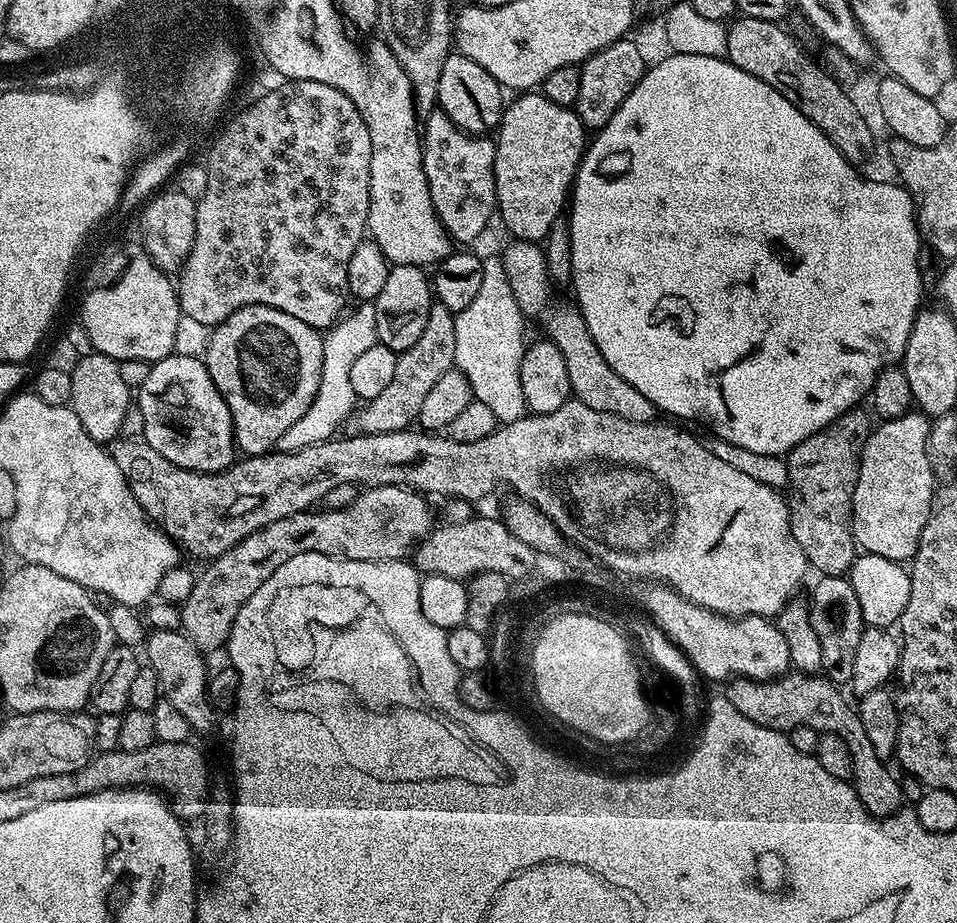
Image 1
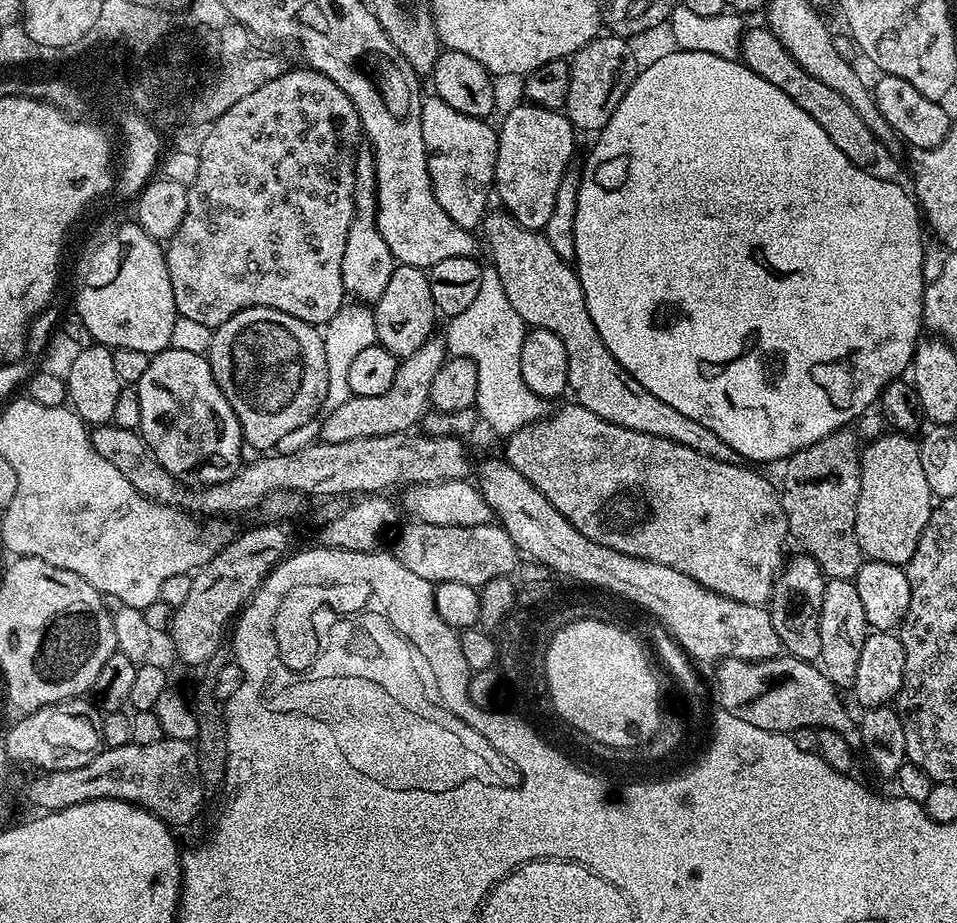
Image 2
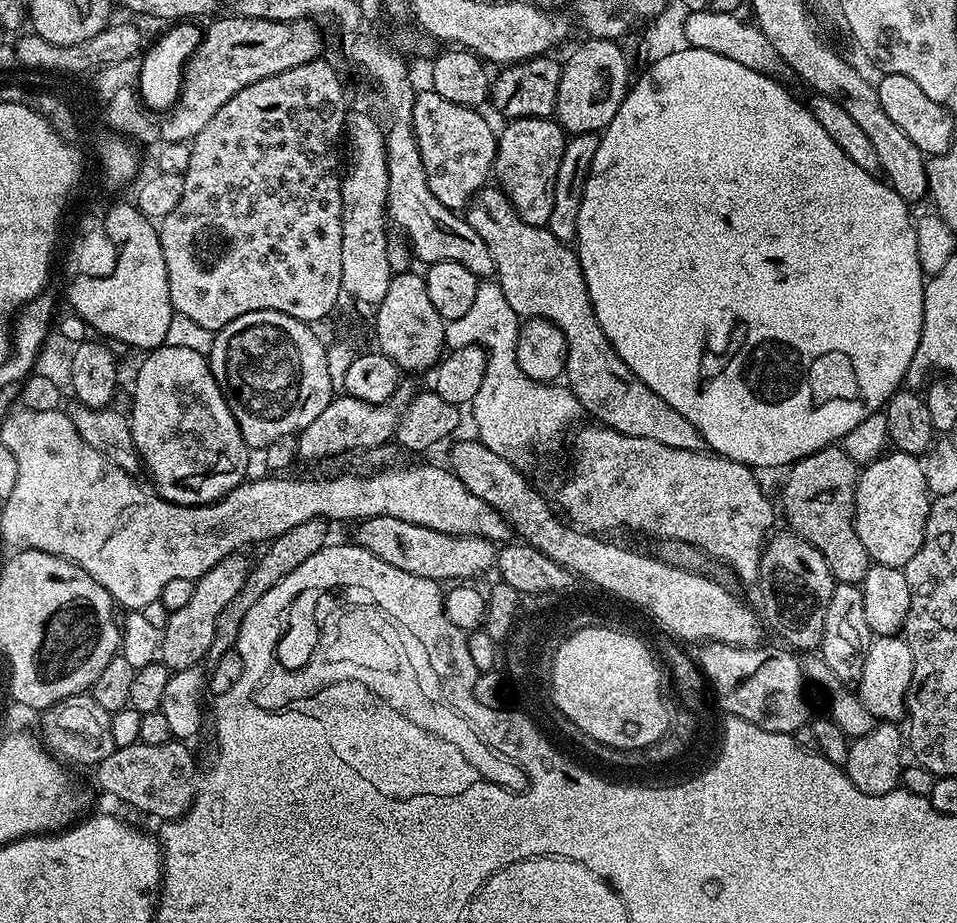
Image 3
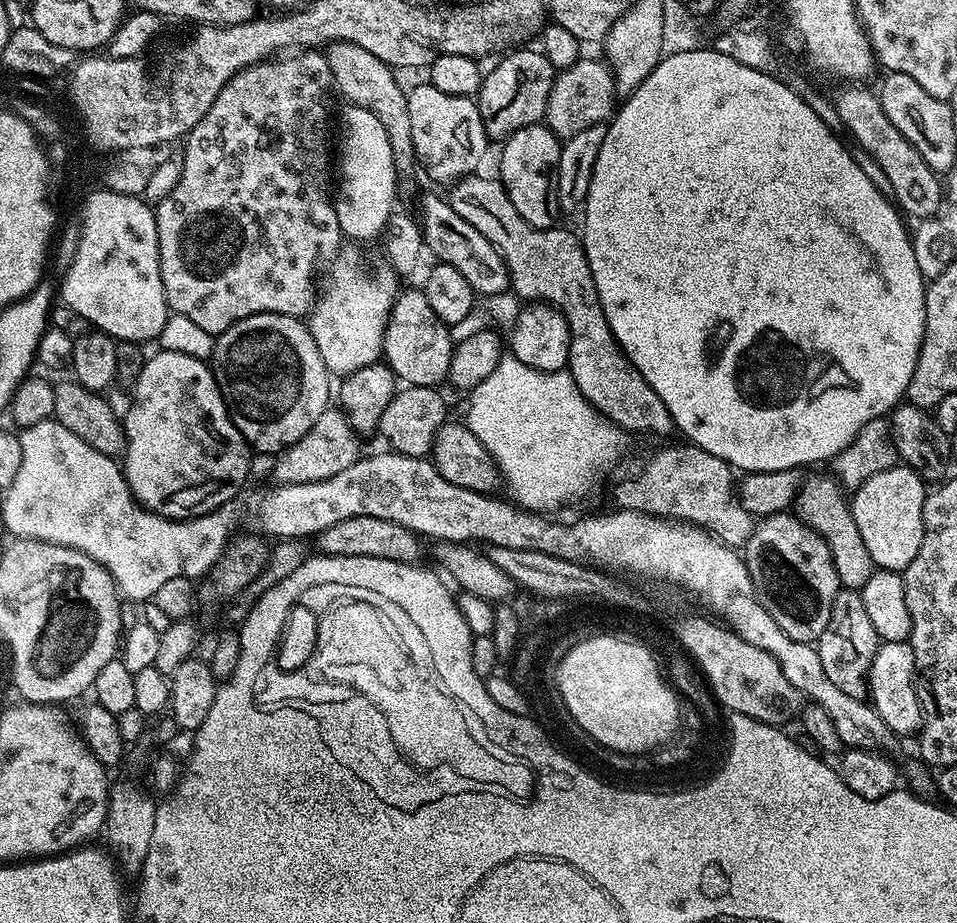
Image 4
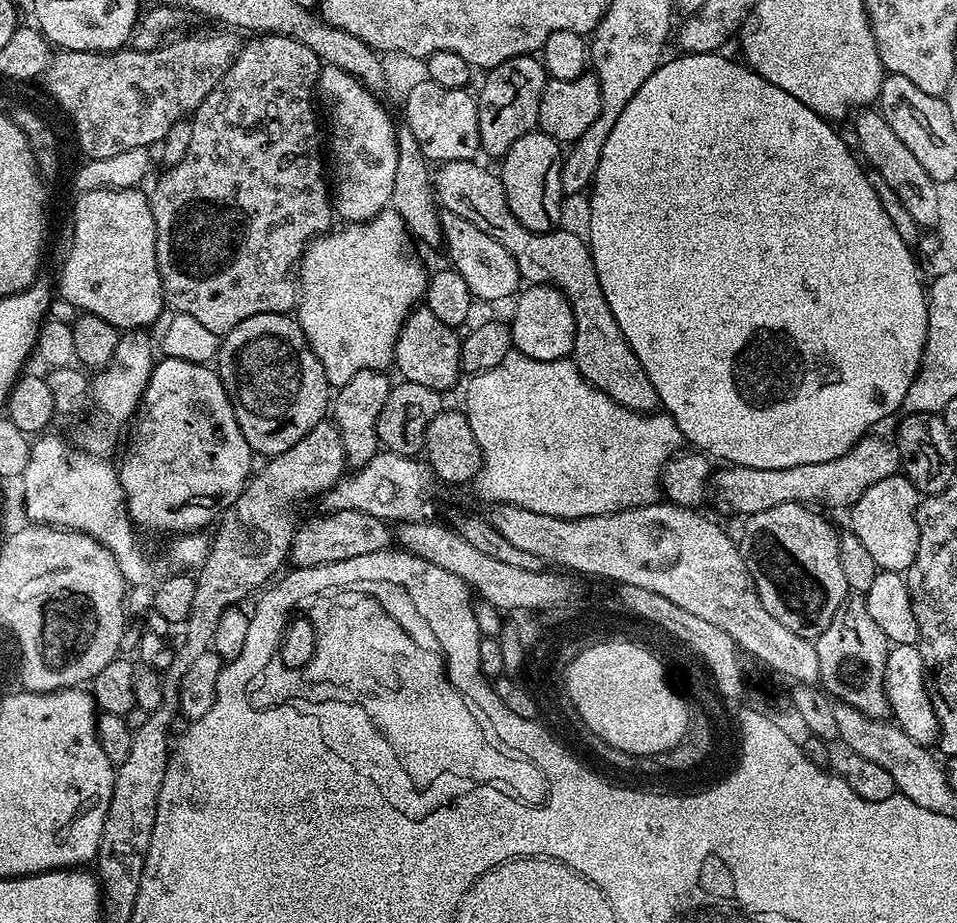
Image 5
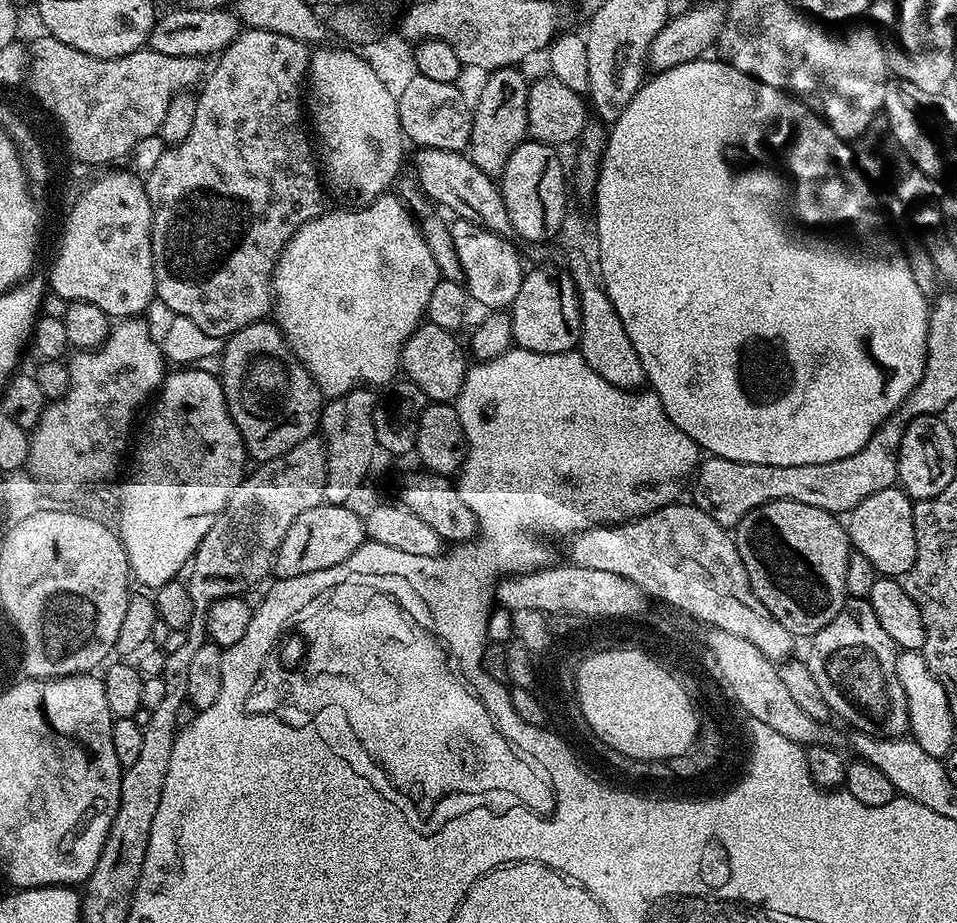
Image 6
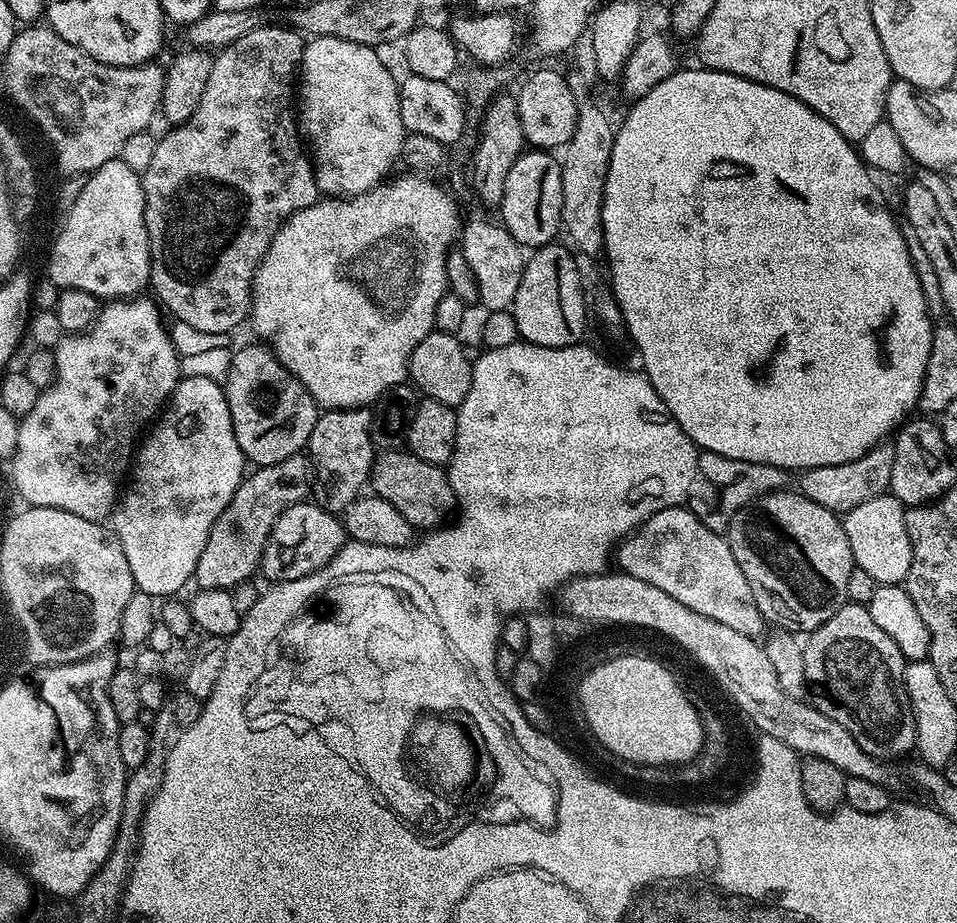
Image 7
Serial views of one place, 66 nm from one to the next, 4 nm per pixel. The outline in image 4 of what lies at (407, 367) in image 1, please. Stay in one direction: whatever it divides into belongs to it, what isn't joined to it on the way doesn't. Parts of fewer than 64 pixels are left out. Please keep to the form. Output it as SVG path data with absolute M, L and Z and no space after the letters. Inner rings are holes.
M330 406L319 416L318 422L314 422L314 426L310 426L310 430L306 430L306 434L298 438L298 442L294 442L275 457L273 481L276 484L301 484L334 478L334 474L339 474L341 470L346 470L346 466L361 459L360 440L361 437L348 420L348 413L339 407Z

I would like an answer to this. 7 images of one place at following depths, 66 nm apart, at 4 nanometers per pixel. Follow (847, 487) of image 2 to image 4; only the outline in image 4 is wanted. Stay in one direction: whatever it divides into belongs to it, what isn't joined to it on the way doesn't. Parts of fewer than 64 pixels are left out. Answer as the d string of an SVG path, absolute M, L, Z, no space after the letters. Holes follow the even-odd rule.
M835 475L812 476L803 481L800 491L794 501L795 515L814 531L830 546L830 554L834 558L834 568L838 570L841 585L848 590L859 590L870 582L874 565L870 558L870 550L862 542L862 533L854 522L854 514L849 497Z

